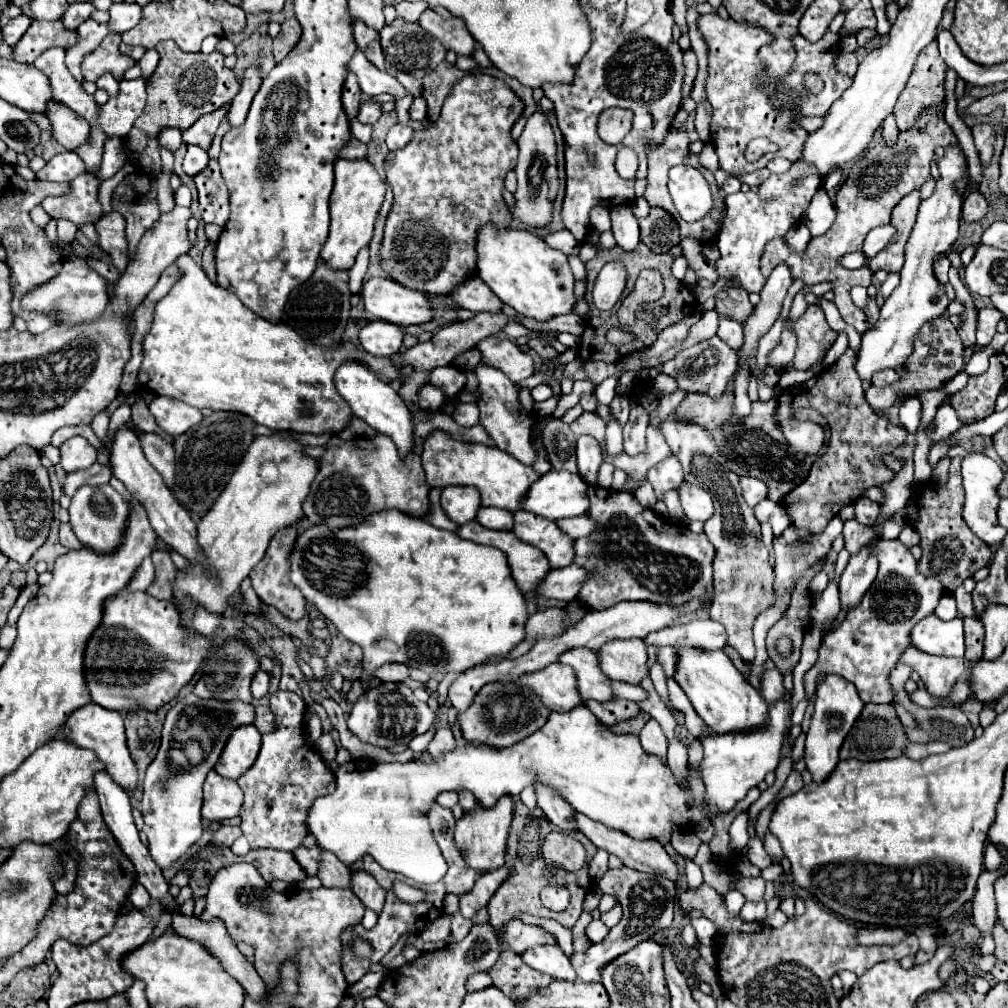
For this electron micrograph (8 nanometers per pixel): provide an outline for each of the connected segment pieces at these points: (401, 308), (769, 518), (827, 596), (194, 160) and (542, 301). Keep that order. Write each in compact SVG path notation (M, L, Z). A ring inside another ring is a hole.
M369 278L361 288L361 300L369 314L397 326L421 324L433 318L423 292L411 290L391 278Z
M761 500L759 506L753 508L755 512L755 518L759 520L759 524L769 524L773 528L773 538L779 538L783 534L783 530L789 526L789 518L787 518L787 512L781 504L777 502L771 502L771 500Z
M831 580L829 586L813 598L813 608L811 608L811 618L815 626L823 626L827 622L833 622L839 616L839 592L837 592L837 582Z
M189 144L189 146L187 146L185 160L183 160L183 170L185 170L185 174L189 174L189 176L199 174L199 172L207 166L207 160L209 160L207 150L203 150L203 148L199 148L199 146Z
M491 222L477 230L475 252L479 278L519 314L535 320L547 320L551 316L571 312L575 302L575 278L567 264L567 256L561 250L547 246L541 238L527 230L499 228Z

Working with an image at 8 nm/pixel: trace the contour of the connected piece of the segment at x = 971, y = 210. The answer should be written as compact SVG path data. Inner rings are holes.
M971 192L963 200L963 220L975 222L987 214L987 198L981 192Z

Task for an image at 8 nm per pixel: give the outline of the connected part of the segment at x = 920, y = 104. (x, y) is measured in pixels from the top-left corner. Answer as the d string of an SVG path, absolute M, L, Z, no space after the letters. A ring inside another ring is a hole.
M933 40L923 52L919 52L915 68L901 92L893 116L899 130L909 130L919 120L919 114L941 104L945 98L945 64Z

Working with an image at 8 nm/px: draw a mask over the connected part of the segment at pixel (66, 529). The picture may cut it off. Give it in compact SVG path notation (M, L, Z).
M61 524L59 540L61 540L61 544L63 544L65 548L69 548L69 550L77 550L77 548L81 548L79 538L77 538L77 536L75 536L75 532L71 530L71 524Z

